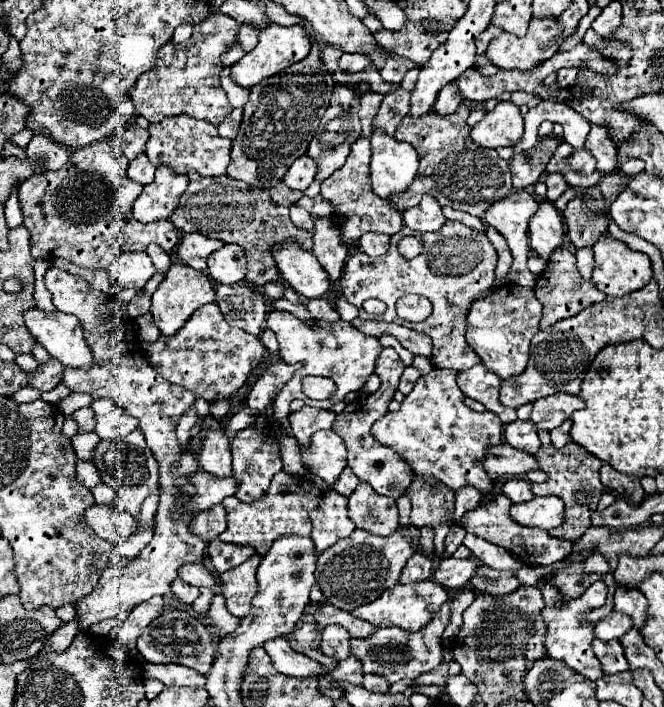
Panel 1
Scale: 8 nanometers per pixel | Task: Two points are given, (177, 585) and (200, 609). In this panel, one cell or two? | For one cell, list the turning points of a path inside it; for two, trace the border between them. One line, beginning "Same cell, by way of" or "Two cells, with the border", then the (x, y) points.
Two cells, with the border (189, 608), (195, 602), (195, 599), (199, 597), (200, 588)

